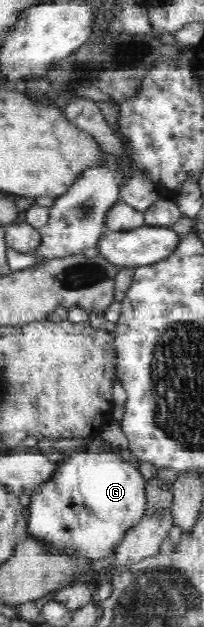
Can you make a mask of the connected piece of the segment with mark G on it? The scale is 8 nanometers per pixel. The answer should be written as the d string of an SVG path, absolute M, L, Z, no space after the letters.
M105 443L86 445L85 451L77 451L64 459L63 466L56 471L52 479L38 485L34 489L31 506L26 512L31 512L29 530L33 536L73 550L65 550L65 556L72 558L89 558L99 560L112 557L117 546L121 544L129 529L132 529L142 517L146 508L146 481L136 464L123 459L115 449Z

